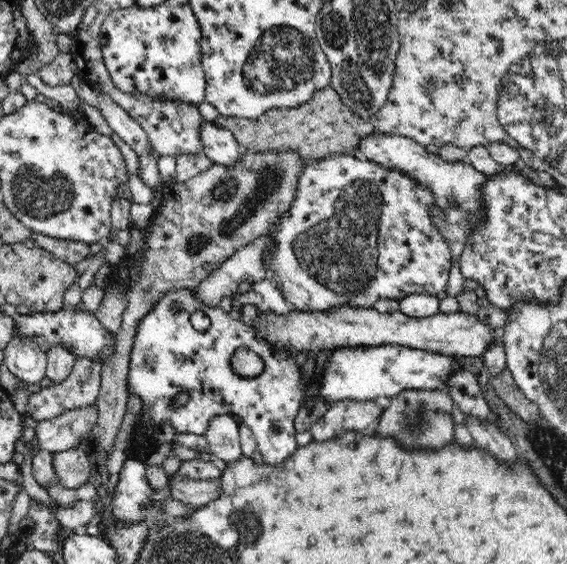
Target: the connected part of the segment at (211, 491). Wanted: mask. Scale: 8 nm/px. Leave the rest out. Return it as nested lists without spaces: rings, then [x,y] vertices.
[[[170,480],[169,494],[173,501],[188,505],[192,510],[206,506],[219,495],[220,481]]]

